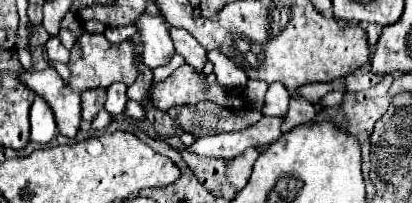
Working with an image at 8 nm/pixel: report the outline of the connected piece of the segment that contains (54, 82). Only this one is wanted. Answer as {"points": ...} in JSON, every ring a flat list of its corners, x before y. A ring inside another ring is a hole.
{"points":[[47,66,41,72,21,70,17,78,29,90,33,90,35,94,39,94,47,100,47,104,53,108,53,114,57,120,57,130,63,136,73,138,79,130,79,124,81,124,79,92,69,90,65,86,65,82,61,80,61,76,51,66]]}

